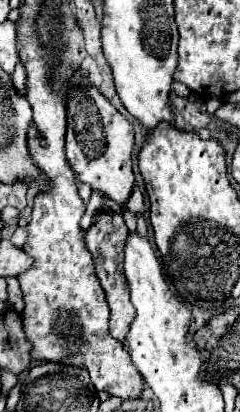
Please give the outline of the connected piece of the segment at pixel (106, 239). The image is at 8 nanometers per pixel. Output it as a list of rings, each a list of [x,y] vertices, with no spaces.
[[[102,211],[96,215],[94,223],[86,231],[86,247],[92,253],[94,265],[96,265],[96,277],[100,279],[100,285],[106,293],[106,301],[110,307],[110,335],[118,341],[124,343],[130,319],[134,317],[134,307],[130,303],[130,293],[128,293],[128,283],[122,271],[122,239],[126,237],[126,223],[120,213],[112,211]]]

